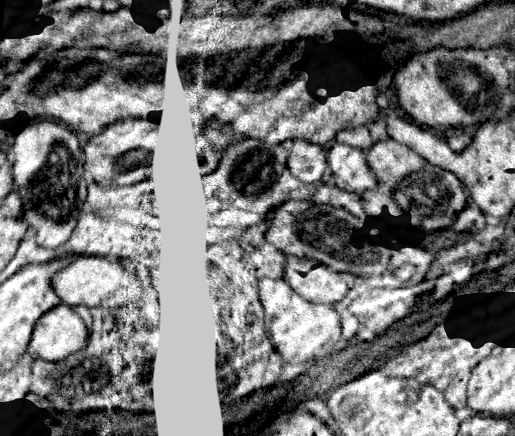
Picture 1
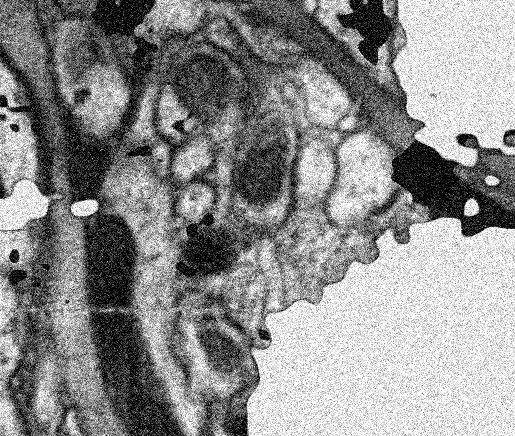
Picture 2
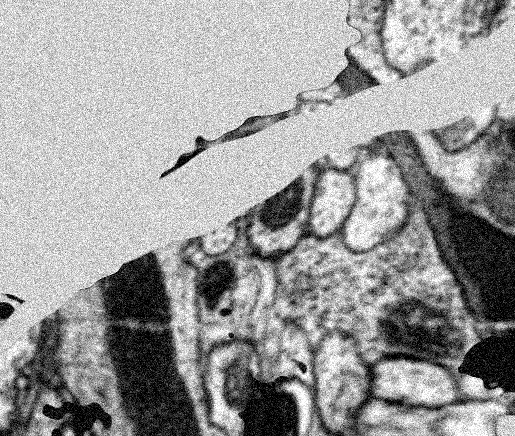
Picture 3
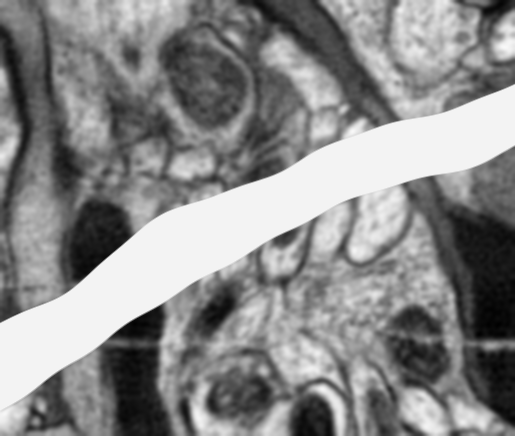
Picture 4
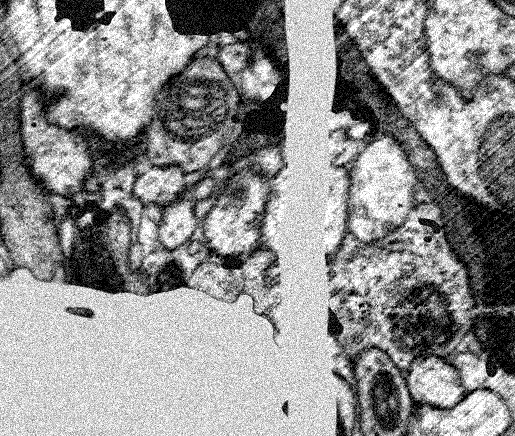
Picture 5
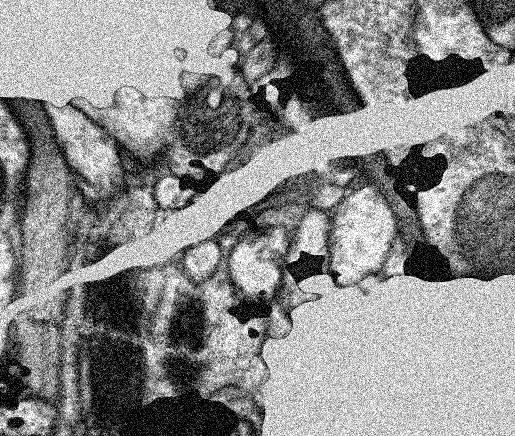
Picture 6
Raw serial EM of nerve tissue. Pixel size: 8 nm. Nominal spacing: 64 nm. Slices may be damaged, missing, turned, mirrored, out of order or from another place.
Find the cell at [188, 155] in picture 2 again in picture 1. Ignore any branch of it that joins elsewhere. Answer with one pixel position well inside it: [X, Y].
[349, 173]

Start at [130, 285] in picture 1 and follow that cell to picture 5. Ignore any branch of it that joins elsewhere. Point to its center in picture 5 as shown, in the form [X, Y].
[385, 408]

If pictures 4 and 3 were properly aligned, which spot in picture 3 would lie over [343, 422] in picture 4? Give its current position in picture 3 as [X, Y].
[307, 416]

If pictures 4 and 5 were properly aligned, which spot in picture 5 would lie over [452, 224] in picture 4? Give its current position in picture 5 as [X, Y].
[459, 202]

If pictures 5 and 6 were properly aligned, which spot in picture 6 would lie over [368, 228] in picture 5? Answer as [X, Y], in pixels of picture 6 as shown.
[347, 274]

